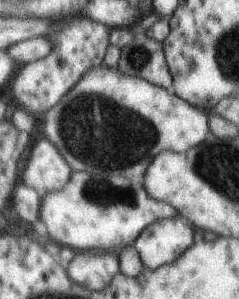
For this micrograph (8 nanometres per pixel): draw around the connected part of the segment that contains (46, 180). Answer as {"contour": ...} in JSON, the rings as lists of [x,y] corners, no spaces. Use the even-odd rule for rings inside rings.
{"contour":[[[39,138],[31,150],[31,164],[29,158],[25,162],[21,180],[43,197],[46,193],[61,191],[68,184],[72,172],[57,148],[47,138]]]}

